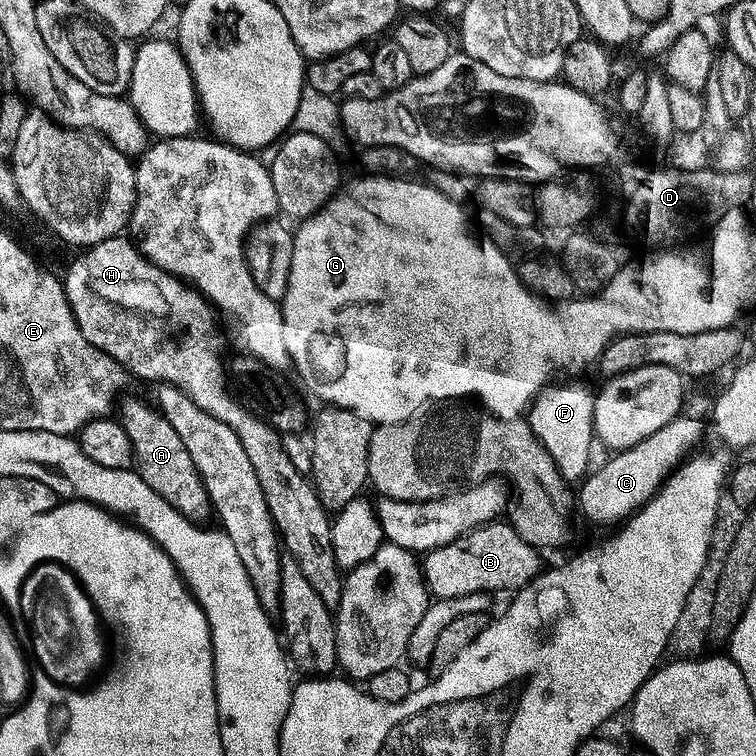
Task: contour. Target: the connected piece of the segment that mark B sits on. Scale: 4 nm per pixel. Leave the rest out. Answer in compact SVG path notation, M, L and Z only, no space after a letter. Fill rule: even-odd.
M493 522L483 528L475 528L448 546L427 553L422 560L424 582L436 600L466 598L479 592L516 594L541 575L540 556L537 549L516 533L511 523Z

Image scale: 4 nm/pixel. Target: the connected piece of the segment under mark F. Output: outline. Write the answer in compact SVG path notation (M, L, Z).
M564 384L561 388L556 387L549 387L532 406L530 423L533 432L540 440L540 445L548 451L550 458L556 463L556 468L565 481L577 480L580 482L589 475L588 463L592 460L592 444L594 445L596 440L596 396L584 384Z

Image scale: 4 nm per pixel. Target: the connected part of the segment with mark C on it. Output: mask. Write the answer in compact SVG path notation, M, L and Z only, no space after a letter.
M677 418L638 447L613 455L609 464L602 465L597 472L595 469L583 481L584 489L578 492L579 511L581 508L598 524L612 524L615 520L627 521L629 516L653 500L664 487L665 480L689 459L688 451L700 440L699 422L684 419Z

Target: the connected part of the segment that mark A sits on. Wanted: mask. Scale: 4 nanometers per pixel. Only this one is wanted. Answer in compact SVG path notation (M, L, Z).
M128 400L122 404L118 408L118 423L130 438L134 468L139 472L142 482L146 482L154 494L166 498L166 502L170 502L170 506L174 506L174 510L178 510L186 519L193 522L207 521L204 519L208 515L211 517L214 512L211 500L198 468L177 431L155 407L152 409L140 400Z

